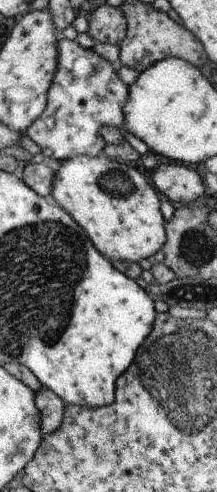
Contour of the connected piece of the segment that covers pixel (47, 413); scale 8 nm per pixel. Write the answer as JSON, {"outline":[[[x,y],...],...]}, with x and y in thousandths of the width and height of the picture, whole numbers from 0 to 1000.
{"outline":[[[180,787],[175,795],[157,795],[157,819],[194,854],[194,886],[244,880],[281,862],[304,821],[217,787]]]}

